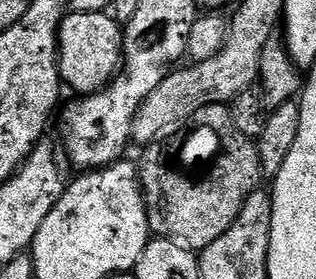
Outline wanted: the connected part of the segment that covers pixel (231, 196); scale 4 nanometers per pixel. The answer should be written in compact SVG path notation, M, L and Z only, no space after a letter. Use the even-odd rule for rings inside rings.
M190 129L171 135L163 143L154 143L143 148L144 156L138 159L140 185L144 188L144 200L148 210L148 229L153 236L161 239L175 239L189 251L205 251L238 217L242 205L261 186L262 172L260 158L255 144L240 147L232 153L230 165L230 187L228 187L228 165L220 157L214 163L216 153L198 163L186 163L184 151L190 143ZM208 191L224 191L226 195L208 195Z

